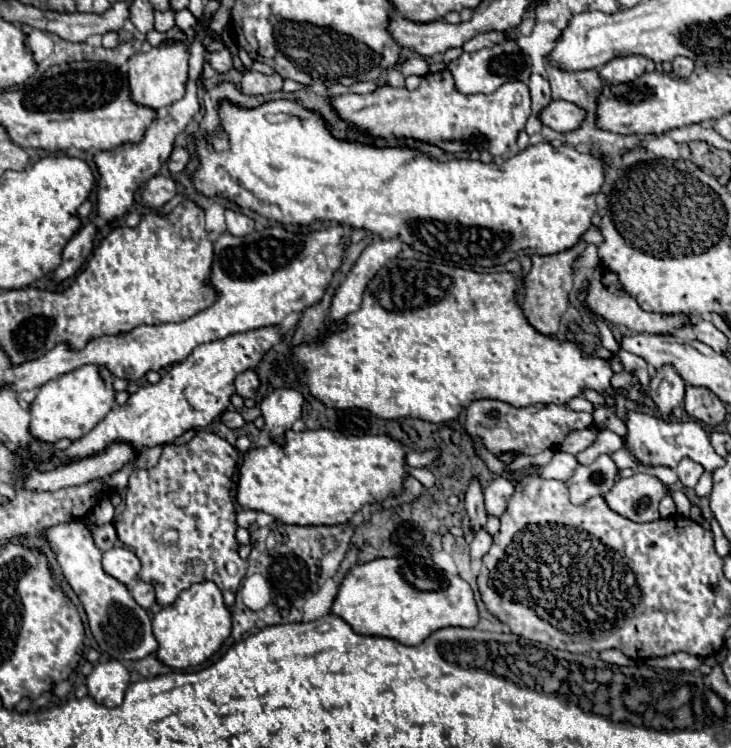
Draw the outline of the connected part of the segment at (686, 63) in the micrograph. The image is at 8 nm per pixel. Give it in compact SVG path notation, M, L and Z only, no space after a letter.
M677 56L673 60L673 72L677 76L689 76L693 72L693 60L691 58L685 58L685 56Z

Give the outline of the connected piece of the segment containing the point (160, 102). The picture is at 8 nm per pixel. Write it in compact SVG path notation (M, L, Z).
M163 42L149 52L141 52L129 58L129 96L135 104L159 110L171 106L185 96L189 54L183 42Z

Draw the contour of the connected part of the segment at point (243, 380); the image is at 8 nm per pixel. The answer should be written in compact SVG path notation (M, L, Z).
M247 370L243 374L237 376L235 380L237 386L237 394L241 394L243 398L255 398L257 388L259 388L259 376L255 370Z

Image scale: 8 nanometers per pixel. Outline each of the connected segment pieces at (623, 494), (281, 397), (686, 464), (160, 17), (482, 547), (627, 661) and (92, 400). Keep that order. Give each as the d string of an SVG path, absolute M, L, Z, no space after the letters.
M633 474L631 478L621 478L603 496L607 506L629 518L631 522L653 522L659 518L659 502L665 496L665 486L659 478L649 474Z
M277 388L261 402L265 428L271 432L273 440L283 442L283 432L301 416L301 406L303 394L293 388Z
M683 458L681 464L677 466L677 476L679 476L679 480L681 480L685 486L689 486L689 488L693 488L693 486L699 482L701 474L703 474L703 466L697 464L697 462L693 462L693 460L689 460L689 458Z
M167 10L167 12L155 12L155 30L157 32L169 32L175 26L175 12Z
M479 530L477 534L475 534L475 538L473 538L473 542L471 542L471 546L469 546L469 554L471 554L471 560L475 562L475 560L481 560L487 552L489 552L489 548L491 548L491 534L487 534L487 530Z
M601 650L599 656L601 656L605 662L617 664L617 666L631 666L631 664L635 664L631 658L627 658L627 656L625 656L623 652L619 652L619 650Z
M81 366L47 382L31 404L31 436L51 444L65 438L83 438L115 406L113 378L103 366Z

